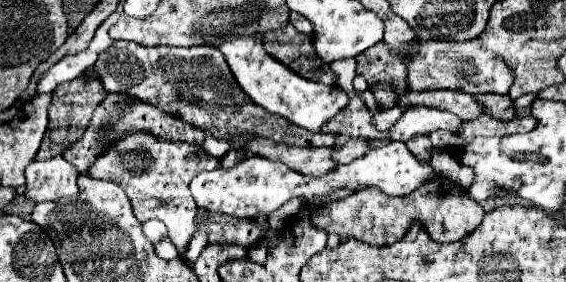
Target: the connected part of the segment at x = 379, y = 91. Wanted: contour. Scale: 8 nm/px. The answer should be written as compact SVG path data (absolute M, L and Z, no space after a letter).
M372 86L372 92L374 92L374 98L378 100L378 104L382 106L382 110L392 108L400 100L400 94L392 94L390 86Z

